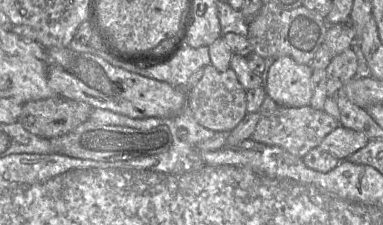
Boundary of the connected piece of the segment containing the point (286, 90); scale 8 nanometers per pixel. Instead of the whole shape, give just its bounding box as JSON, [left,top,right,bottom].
[266,56,312,106]

